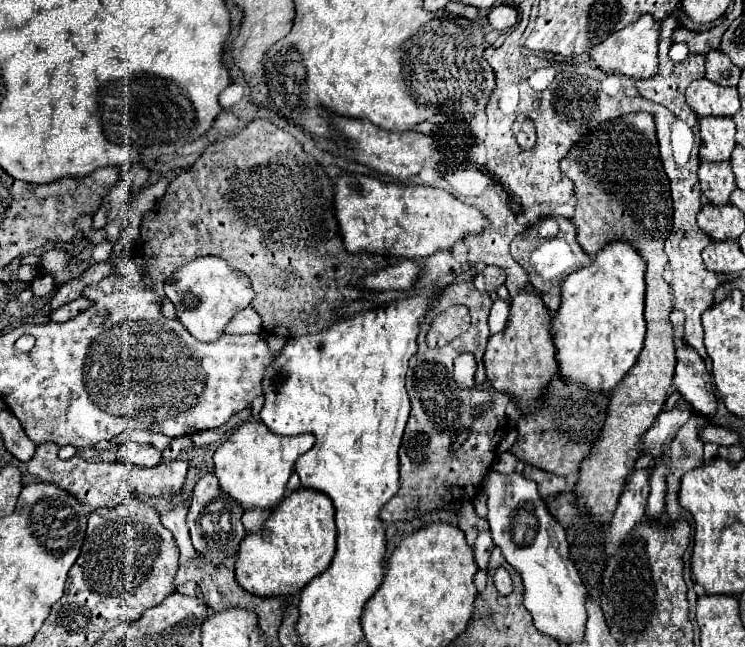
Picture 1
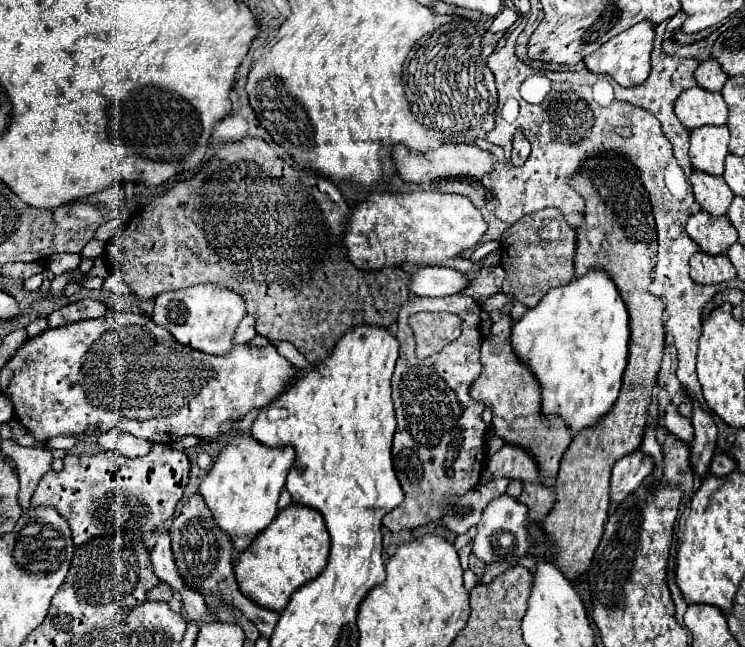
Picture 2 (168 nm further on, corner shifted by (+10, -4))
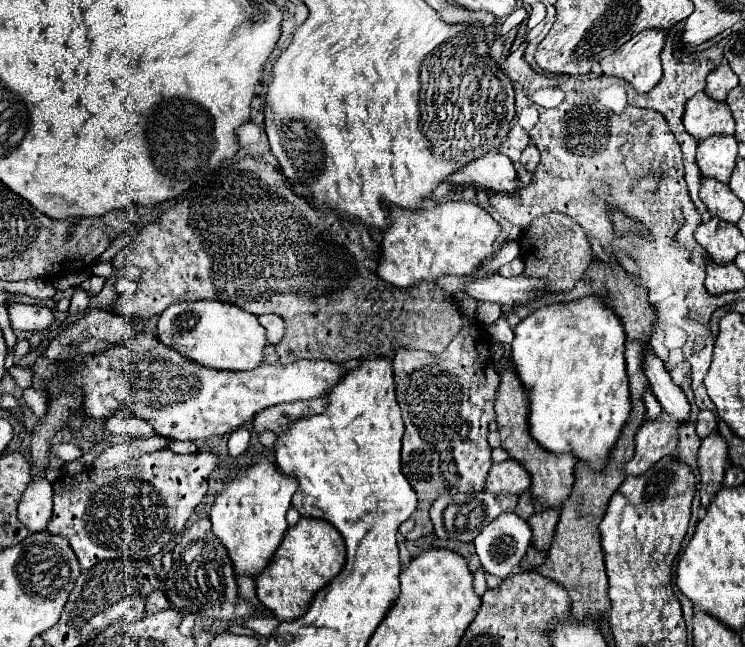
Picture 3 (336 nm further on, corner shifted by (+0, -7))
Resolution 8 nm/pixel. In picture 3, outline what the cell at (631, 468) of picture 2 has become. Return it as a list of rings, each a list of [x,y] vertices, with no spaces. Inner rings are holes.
[[[665,411],[655,419],[645,419],[635,433],[635,457],[625,465],[627,475],[643,475],[661,457],[671,455],[677,447],[679,425],[681,423]]]

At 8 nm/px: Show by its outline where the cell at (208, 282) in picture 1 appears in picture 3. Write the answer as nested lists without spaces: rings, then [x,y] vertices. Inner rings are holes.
[[[183,301],[165,309],[157,323],[157,337],[189,361],[217,371],[249,371],[263,363],[267,333],[255,315],[219,301]]]

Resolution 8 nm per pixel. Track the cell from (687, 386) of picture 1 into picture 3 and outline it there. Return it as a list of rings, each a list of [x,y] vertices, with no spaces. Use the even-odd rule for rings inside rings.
[[[719,433],[703,439],[699,449],[699,473],[701,473],[701,505],[707,509],[723,487],[723,475],[727,465],[727,443]]]

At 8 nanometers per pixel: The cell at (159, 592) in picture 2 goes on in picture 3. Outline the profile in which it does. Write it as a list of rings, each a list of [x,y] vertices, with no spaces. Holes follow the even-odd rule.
[[[153,591],[145,603],[145,615],[153,615],[167,607],[171,607],[171,605],[167,605],[167,597],[163,597],[163,593],[159,593],[159,591]]]

